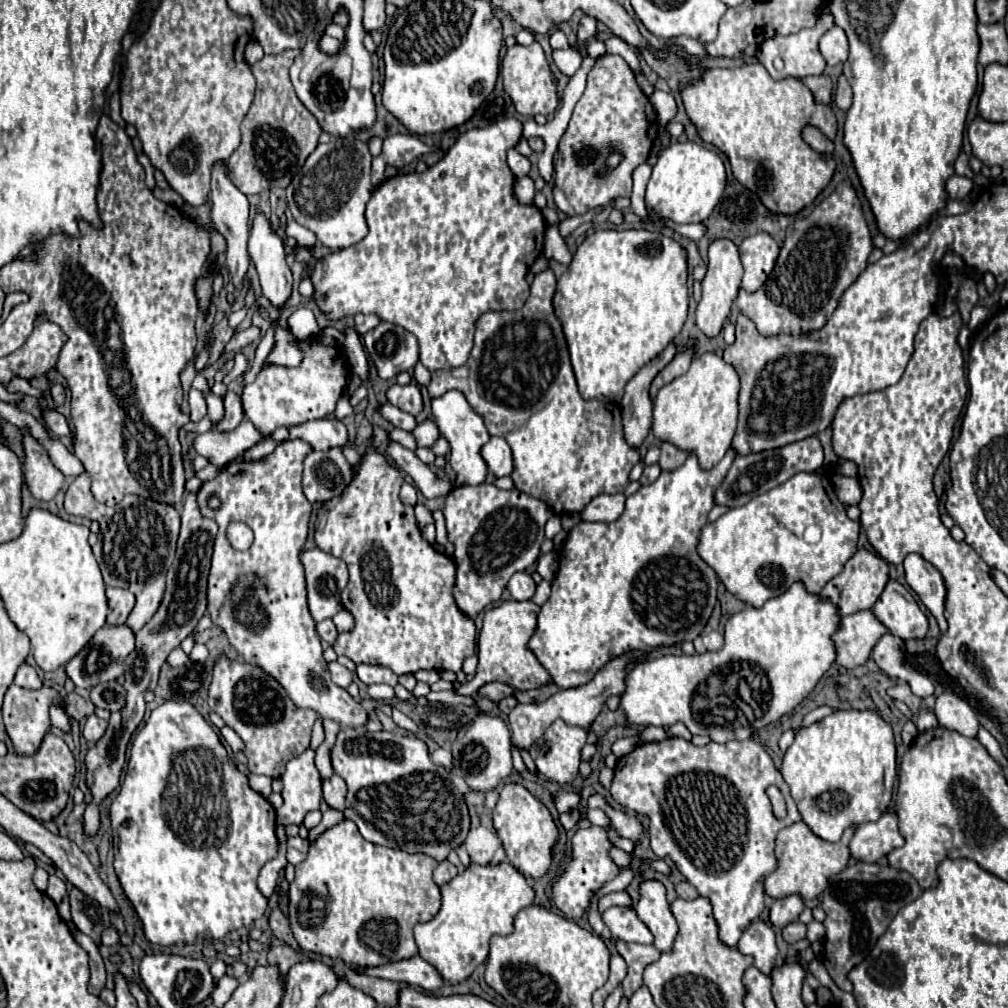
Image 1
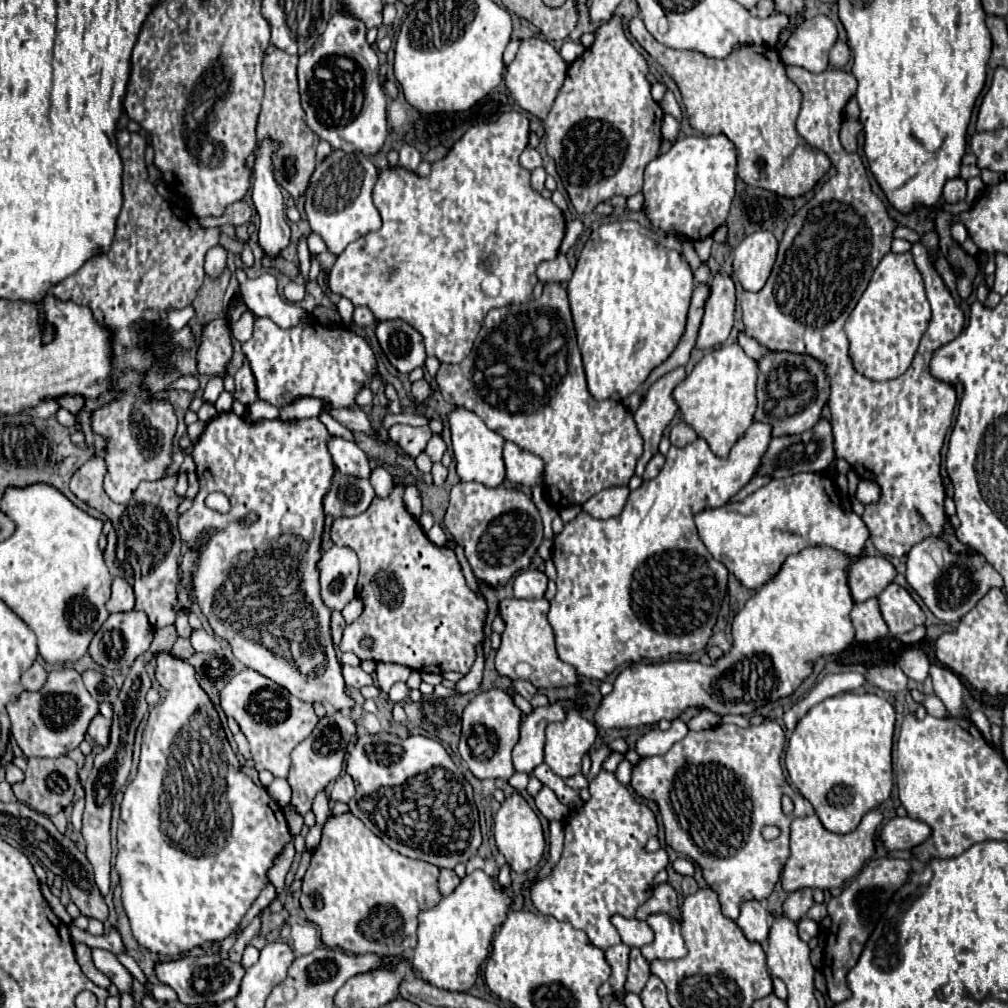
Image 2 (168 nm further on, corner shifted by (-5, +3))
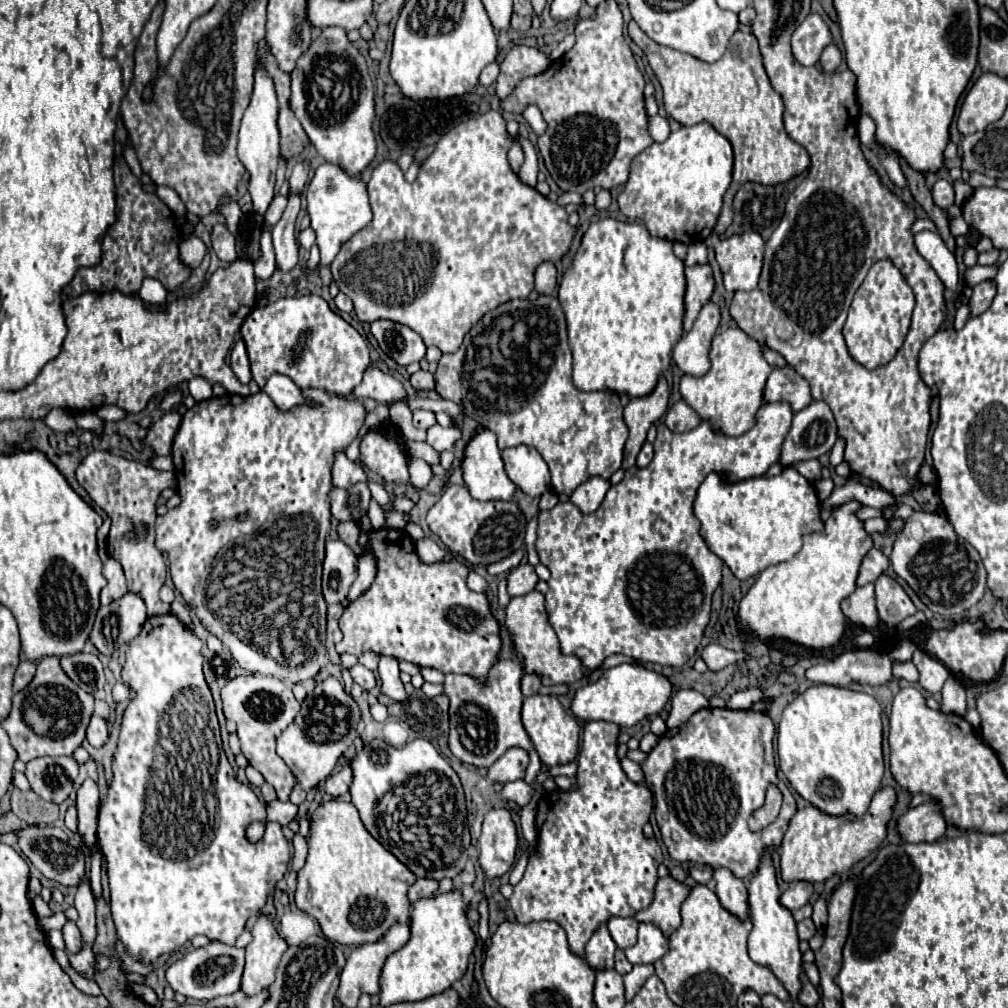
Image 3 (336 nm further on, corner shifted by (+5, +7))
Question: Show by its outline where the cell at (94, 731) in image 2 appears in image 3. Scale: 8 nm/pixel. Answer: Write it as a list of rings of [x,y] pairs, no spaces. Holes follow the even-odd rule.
[[[92,716],[90,720],[90,726],[88,726],[88,734],[86,734],[88,742],[94,746],[94,748],[100,748],[106,744],[108,740],[108,726],[106,726],[106,720],[100,718],[100,716]]]

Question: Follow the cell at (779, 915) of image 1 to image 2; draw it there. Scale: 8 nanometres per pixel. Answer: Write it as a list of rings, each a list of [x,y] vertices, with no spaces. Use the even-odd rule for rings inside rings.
[[[810,888],[796,890],[796,892],[788,894],[788,898],[786,898],[784,904],[782,904],[784,916],[786,916],[788,920],[798,922],[800,918],[806,916],[806,912],[810,910],[812,904],[814,904],[814,900],[812,900],[812,890],[810,890]]]

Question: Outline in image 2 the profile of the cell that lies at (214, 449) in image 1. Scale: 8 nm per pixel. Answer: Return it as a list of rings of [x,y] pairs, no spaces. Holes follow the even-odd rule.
[[[256,400],[248,412],[246,412],[246,418],[250,418],[252,422],[258,422],[258,420],[280,420],[278,416],[278,408],[268,404],[268,402],[262,402],[262,400]]]

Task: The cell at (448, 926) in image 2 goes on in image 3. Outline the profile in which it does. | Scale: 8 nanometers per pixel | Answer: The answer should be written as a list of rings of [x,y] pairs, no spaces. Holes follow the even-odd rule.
[[[458,890],[416,902],[410,914],[412,936],[404,948],[390,954],[380,974],[380,1006],[398,1002],[416,1002],[444,992],[462,978],[468,958],[474,952],[476,936],[472,934]]]

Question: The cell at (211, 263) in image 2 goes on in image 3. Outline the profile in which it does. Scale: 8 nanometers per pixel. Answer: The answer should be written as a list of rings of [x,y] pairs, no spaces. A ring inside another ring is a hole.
[[[186,236],[186,238],[180,240],[180,244],[178,244],[178,256],[180,256],[182,264],[188,266],[190,270],[194,270],[194,268],[200,266],[204,254],[206,254],[206,246],[204,246],[204,242],[202,242],[200,238],[196,238],[196,236]]]

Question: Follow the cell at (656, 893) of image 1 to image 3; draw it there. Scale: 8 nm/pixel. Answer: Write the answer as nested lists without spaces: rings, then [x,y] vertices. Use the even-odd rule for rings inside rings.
[[[640,924],[638,942],[624,950],[630,964],[654,964],[668,952],[668,938],[654,924]]]

